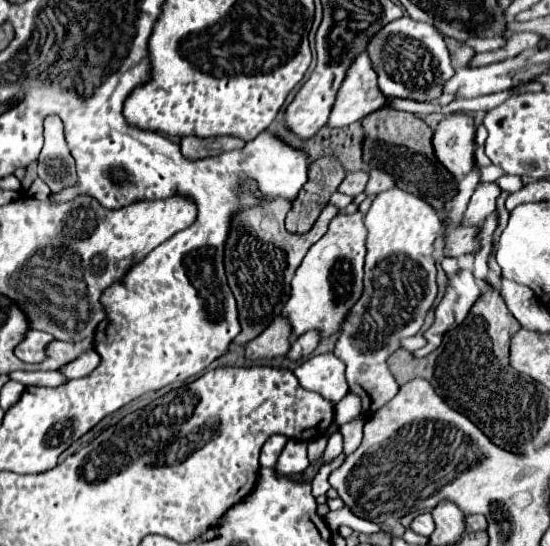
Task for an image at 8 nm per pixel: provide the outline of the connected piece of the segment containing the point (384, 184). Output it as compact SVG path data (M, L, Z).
M373 168L373 170L371 170L371 180L369 180L365 192L371 196L371 194L385 192L385 190L389 190L389 188L393 188L393 186L395 186L393 176L389 176L387 172L383 172L383 170L379 170L379 168Z

